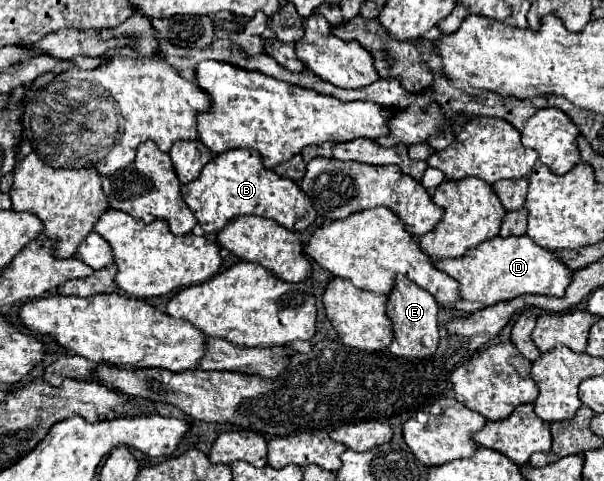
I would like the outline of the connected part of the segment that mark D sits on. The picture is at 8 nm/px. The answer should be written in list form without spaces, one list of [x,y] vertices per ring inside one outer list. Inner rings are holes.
[[[496,236],[460,258],[448,258],[434,262],[436,268],[452,276],[460,284],[460,296],[464,300],[482,302],[486,306],[502,300],[512,300],[522,294],[544,294],[562,298],[574,272],[552,250],[540,248],[530,236]]]

